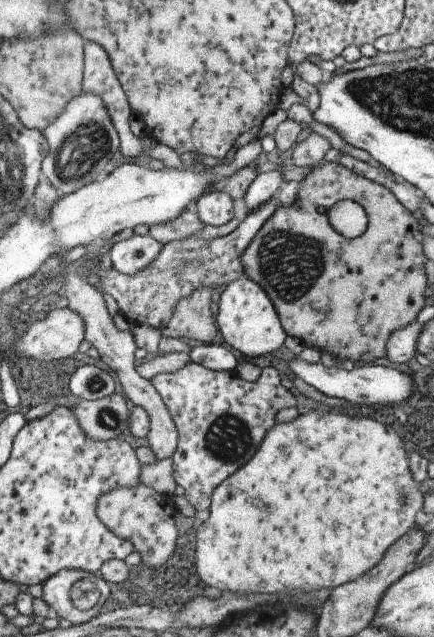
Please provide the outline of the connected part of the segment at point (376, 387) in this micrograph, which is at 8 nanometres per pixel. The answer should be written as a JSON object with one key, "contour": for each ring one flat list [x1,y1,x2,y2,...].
{"contour":[[298,356,288,361,287,364,296,378,311,385,319,393,327,397,340,398,351,405,399,405,407,401,413,393,411,375,400,373,397,369,389,367,378,367,365,363,361,367,354,366,350,371,346,371,337,367,327,368,320,362,310,364,299,359]]}

